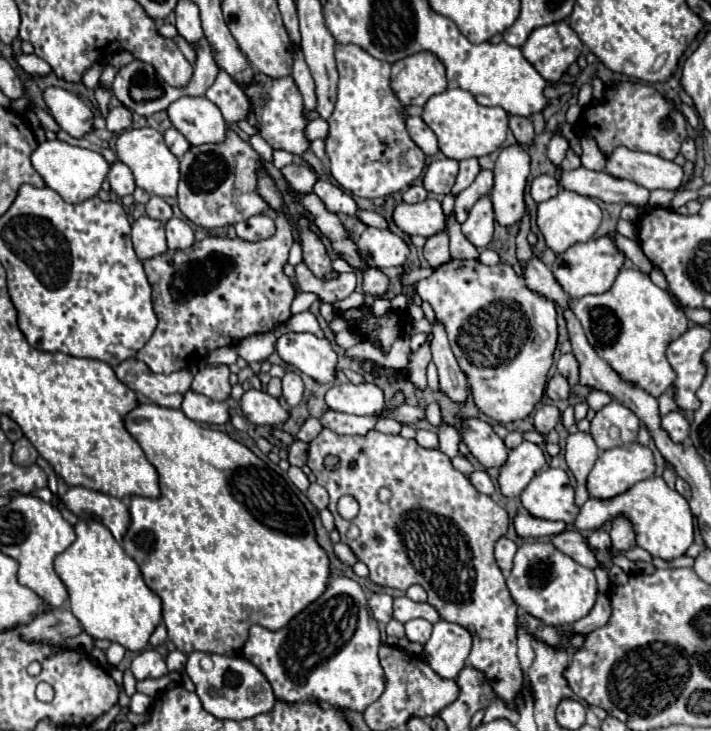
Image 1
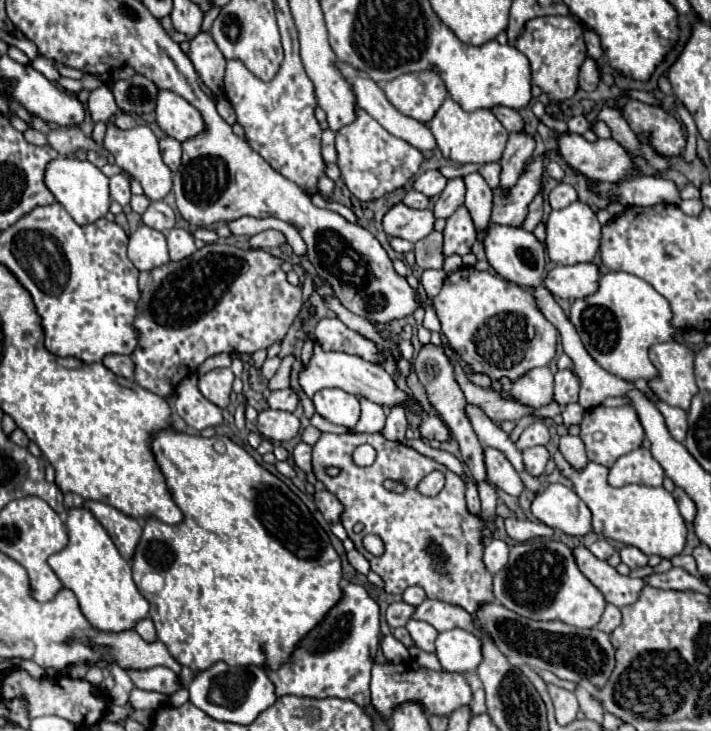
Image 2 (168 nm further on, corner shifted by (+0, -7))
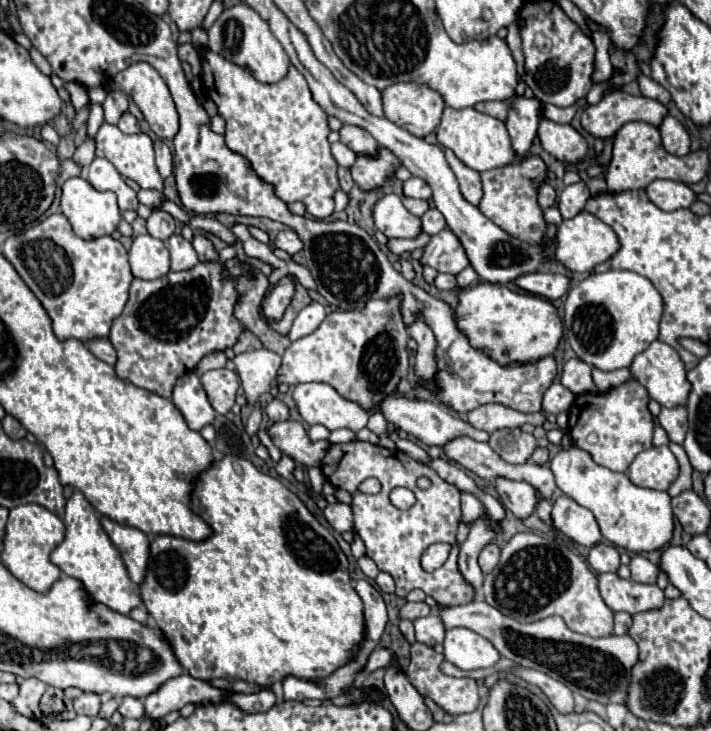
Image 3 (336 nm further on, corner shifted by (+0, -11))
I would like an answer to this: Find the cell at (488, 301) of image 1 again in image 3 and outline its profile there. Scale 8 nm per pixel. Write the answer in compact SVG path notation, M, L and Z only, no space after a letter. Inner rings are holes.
M478 283L460 291L460 303L456 307L458 327L468 335L476 349L486 351L500 365L508 363L532 363L554 353L562 339L562 321L556 307L542 297L528 293L514 293L504 285Z

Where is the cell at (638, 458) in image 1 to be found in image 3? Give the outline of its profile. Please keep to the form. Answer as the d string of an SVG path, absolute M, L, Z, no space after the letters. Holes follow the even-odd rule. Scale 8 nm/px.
M666 445L652 447L632 461L626 475L634 485L668 491L672 481L678 477L678 461Z

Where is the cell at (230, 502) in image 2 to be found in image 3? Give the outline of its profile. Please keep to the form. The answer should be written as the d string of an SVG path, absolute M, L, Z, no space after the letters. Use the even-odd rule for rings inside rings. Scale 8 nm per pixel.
M226 455L222 461L214 461L208 471L204 471L196 479L196 487L192 491L192 511L198 513L212 529L214 535L206 541L186 541L180 537L170 535L158 535L154 537L150 545L150 563L144 583L140 585L140 597L148 609L148 613L154 617L156 627L160 627L166 633L166 639L172 643L174 653L178 661L182 663L184 671L190 673L196 679L210 681L218 677L232 677L232 679L244 679L248 683L258 683L264 687L270 687L276 681L282 681L286 677L298 677L298 679L326 679L330 673L334 673L338 667L346 665L360 649L360 643L364 641L364 611L362 611L362 599L354 591L348 575L348 559L342 553L338 541L334 535L316 521L316 517L306 509L306 505L298 499L296 493L286 489L286 485L270 475L260 473L250 461Z

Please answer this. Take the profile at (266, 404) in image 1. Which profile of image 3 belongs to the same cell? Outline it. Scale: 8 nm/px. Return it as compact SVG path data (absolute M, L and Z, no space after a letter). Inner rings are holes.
M292 419L284 423L274 423L268 429L268 435L284 455L292 457L304 469L320 467L328 447L332 445L330 441L316 441L316 443L310 441L304 425Z

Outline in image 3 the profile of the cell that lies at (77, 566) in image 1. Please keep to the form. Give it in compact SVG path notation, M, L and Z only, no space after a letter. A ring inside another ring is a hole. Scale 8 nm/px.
M74 491L66 503L66 537L64 541L50 553L50 561L60 567L62 573L80 579L92 601L108 605L112 611L128 615L134 607L140 607L138 587L130 581L124 561L118 549L110 543L110 537L100 525L100 519L94 515L96 509L86 501L80 491Z

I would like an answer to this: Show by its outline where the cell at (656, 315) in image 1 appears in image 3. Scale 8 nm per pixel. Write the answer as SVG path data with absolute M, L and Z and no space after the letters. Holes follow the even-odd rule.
M634 271L592 273L576 283L564 301L564 335L572 351L602 371L630 367L632 359L658 339L664 303L650 279Z

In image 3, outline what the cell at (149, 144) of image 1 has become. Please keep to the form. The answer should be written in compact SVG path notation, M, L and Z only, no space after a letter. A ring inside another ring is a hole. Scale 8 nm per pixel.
M104 123L96 137L96 157L106 157L122 177L126 179L132 179L134 183L138 183L142 189L158 189L162 191L162 177L156 169L156 163L154 163L154 147L152 147L152 141L146 133L136 133L136 135L126 135L122 133L116 125L110 125L110 123Z

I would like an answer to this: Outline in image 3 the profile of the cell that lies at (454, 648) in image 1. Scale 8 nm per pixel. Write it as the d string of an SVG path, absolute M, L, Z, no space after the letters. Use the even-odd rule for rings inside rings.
M456 627L446 631L444 657L462 671L474 671L494 667L500 659L500 653L482 635Z

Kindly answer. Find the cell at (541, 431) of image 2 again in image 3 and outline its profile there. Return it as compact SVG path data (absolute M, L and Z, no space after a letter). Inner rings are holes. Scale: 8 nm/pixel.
M500 429L488 439L488 445L508 463L526 463L536 449L536 439L520 429Z

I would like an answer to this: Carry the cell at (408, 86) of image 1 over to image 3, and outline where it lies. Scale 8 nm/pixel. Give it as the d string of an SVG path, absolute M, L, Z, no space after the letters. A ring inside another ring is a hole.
M396 83L382 91L384 117L416 137L426 137L436 131L444 99L426 85Z

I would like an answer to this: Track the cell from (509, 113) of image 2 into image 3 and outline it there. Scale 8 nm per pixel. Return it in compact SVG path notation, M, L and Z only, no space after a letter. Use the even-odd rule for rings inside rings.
M492 101L492 103L476 103L476 109L478 109L480 113L492 115L492 117L496 117L496 119L500 119L500 121L506 121L508 107L506 107L506 103L502 103L502 101Z

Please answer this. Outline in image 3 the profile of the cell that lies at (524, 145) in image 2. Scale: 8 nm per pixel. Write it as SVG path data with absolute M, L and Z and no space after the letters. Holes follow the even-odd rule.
M516 95L506 119L506 129L512 137L512 147L518 155L526 155L536 137L536 129L540 123L540 101L536 97Z

